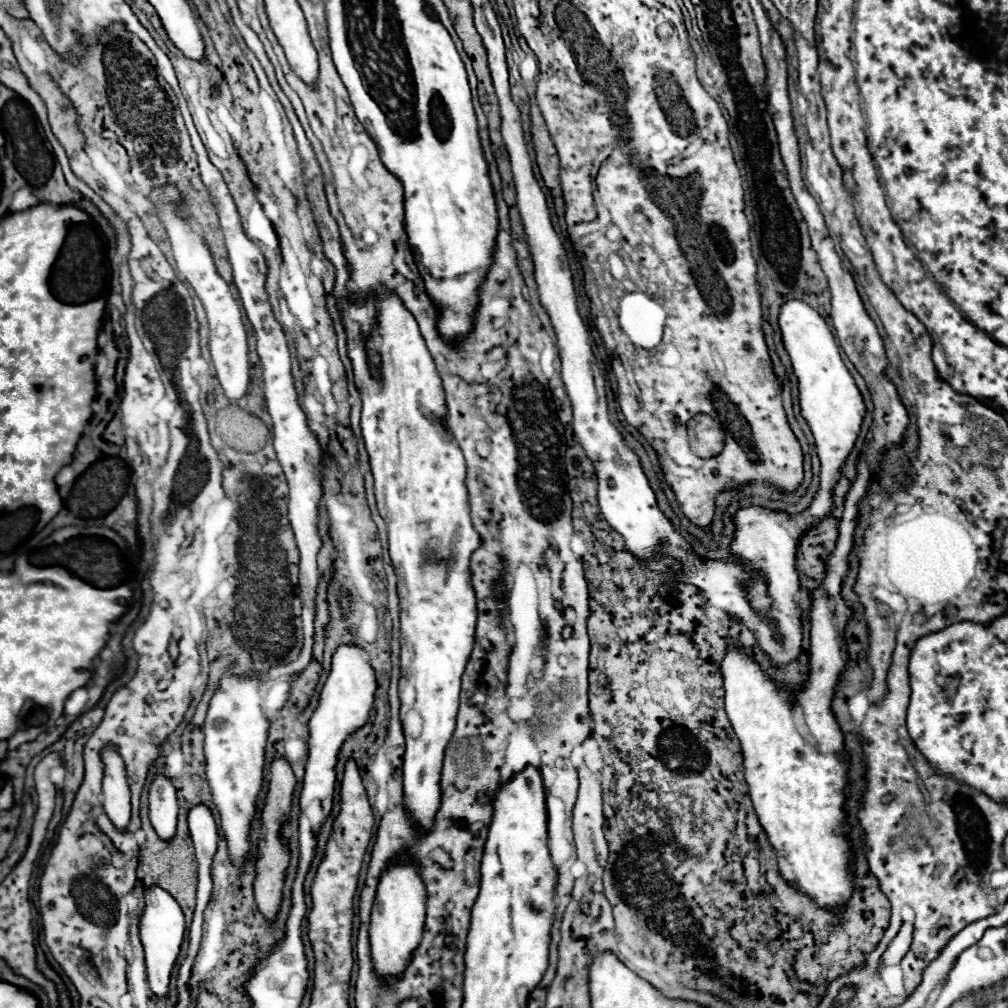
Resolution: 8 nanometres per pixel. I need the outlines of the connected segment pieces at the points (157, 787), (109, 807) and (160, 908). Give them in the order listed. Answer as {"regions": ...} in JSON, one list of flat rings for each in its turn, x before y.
{"regions":[[[156,774,152,780,148,796,150,808,150,822,162,840,170,840,176,832,176,788,172,780,164,774]],[[108,744,102,750,104,762,104,812,118,830,124,830,130,822,130,788,126,778,126,766,116,752,116,746]],[[152,886,144,890,144,910,140,914,140,940,144,946,146,954,146,972,148,972,148,982,150,988,156,996,164,998,168,994,168,982,170,982,170,972,172,966,178,958,180,944,184,940,184,916,182,910,178,908,178,902,162,888]]]}

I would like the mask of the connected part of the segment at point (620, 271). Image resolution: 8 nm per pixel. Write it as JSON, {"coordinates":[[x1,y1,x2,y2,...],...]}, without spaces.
{"coordinates":[[610,256,610,274,612,274,612,278,614,280,618,280,618,282,624,282,626,280,626,266,624,266,624,262,618,258,618,256]]}

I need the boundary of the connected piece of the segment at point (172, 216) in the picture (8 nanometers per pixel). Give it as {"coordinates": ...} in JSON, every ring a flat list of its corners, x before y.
{"coordinates":[[152,190,152,200,156,202,158,216,168,230,168,238,172,242,172,250,176,258,176,268,184,276,184,280,194,288,194,292,202,300,204,310,208,314,208,324,210,324,208,348,210,348,212,364,216,368,216,378,222,386,224,396,230,402,238,402,248,392,248,346,246,346,246,332,244,332,242,312,238,308,238,302,232,298,228,284,218,276,208,248,202,244,202,236,198,236,188,222,180,222,180,214,176,210,170,210,170,202,180,202,178,192]]}

